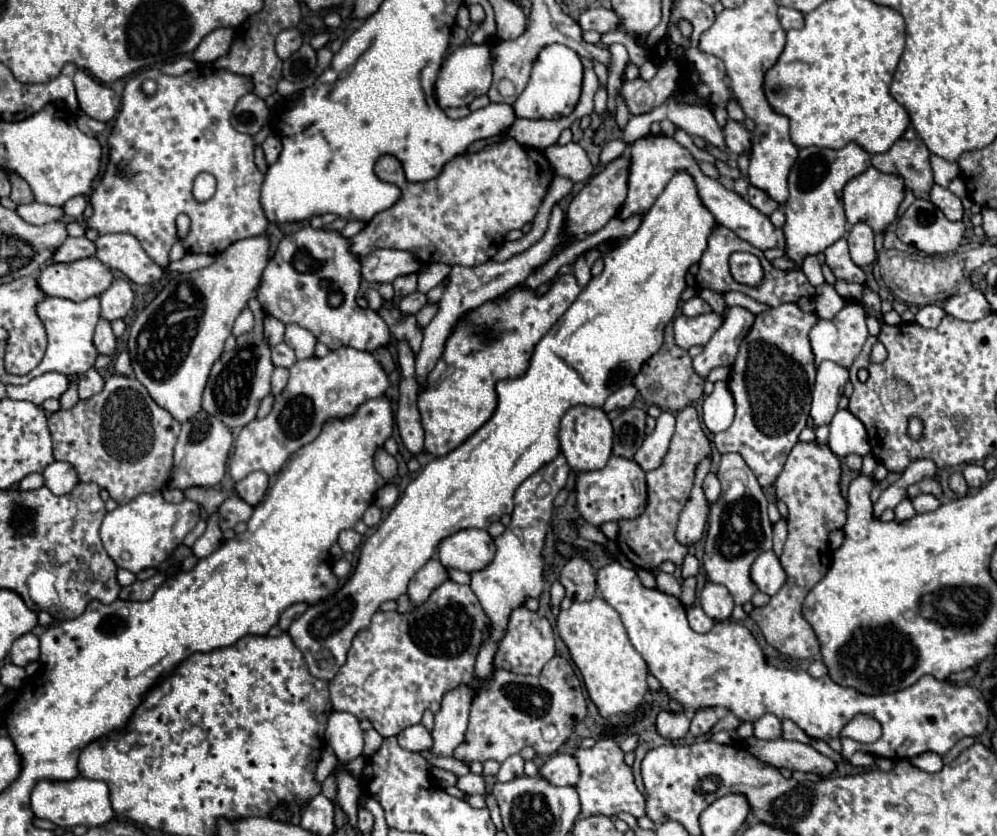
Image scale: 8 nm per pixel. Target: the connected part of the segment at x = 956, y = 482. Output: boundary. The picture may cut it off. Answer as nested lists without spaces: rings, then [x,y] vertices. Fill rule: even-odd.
[[[954,472],[950,476],[950,490],[954,494],[958,494],[958,496],[966,496],[968,494],[968,484],[966,484],[966,480],[964,480],[964,476],[960,472]]]

